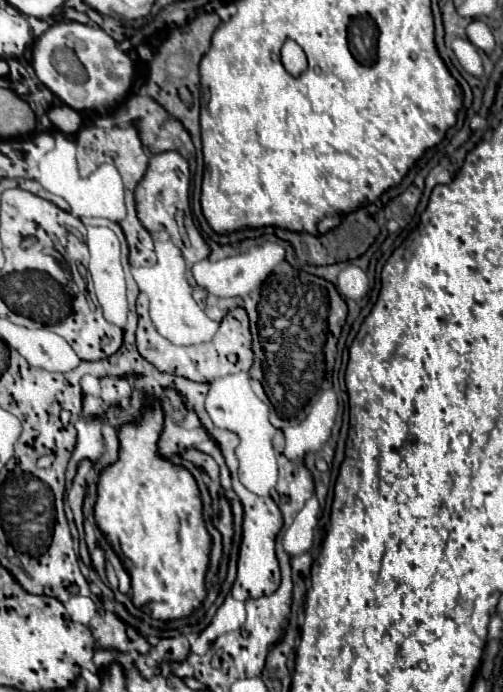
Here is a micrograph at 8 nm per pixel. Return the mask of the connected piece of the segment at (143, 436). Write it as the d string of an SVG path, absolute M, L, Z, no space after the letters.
M149 410L135 424L119 428L119 460L101 472L95 522L131 576L131 600L155 620L189 616L205 600L211 536L201 516L195 478L157 454L163 414Z

